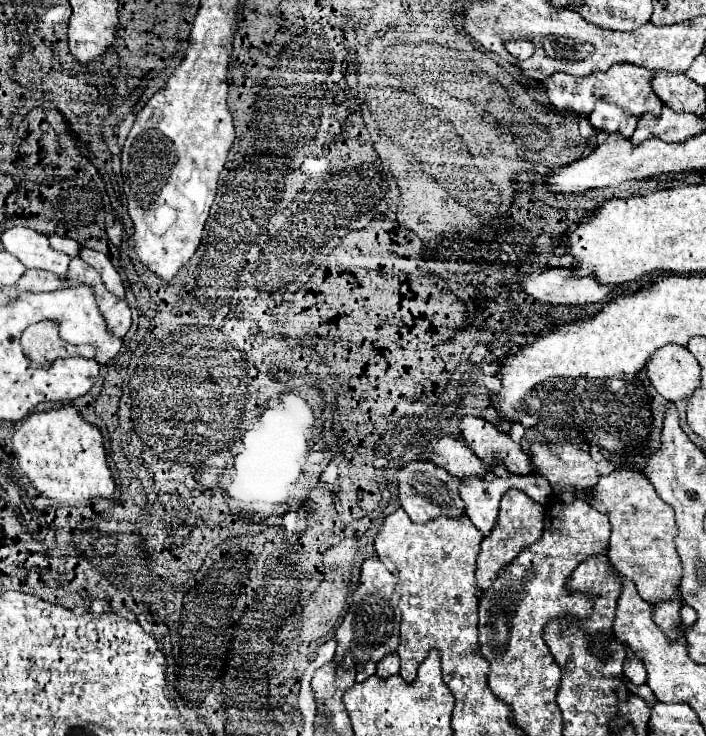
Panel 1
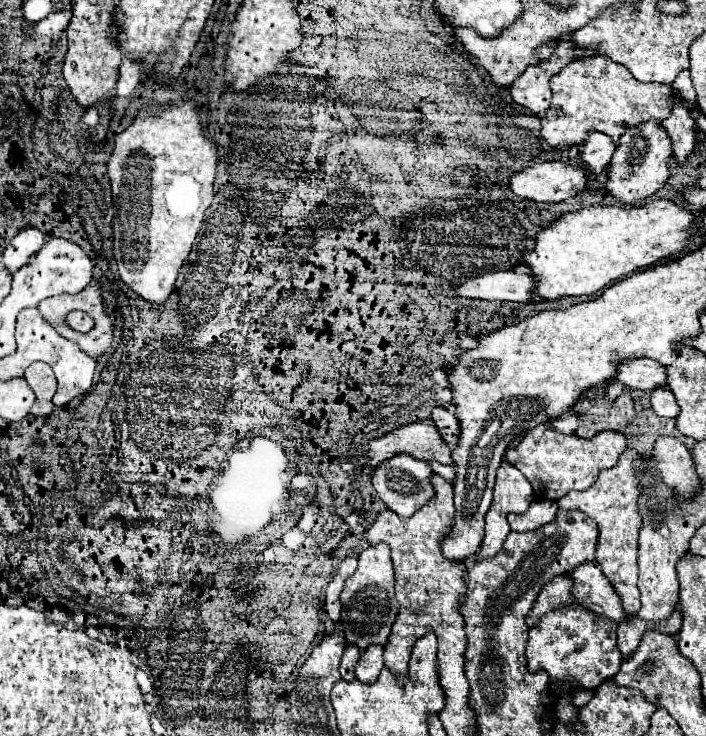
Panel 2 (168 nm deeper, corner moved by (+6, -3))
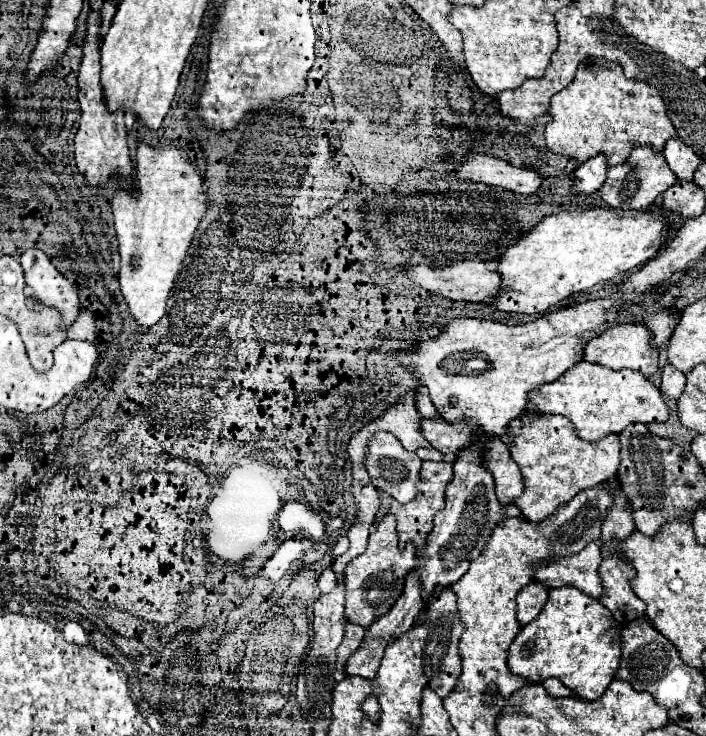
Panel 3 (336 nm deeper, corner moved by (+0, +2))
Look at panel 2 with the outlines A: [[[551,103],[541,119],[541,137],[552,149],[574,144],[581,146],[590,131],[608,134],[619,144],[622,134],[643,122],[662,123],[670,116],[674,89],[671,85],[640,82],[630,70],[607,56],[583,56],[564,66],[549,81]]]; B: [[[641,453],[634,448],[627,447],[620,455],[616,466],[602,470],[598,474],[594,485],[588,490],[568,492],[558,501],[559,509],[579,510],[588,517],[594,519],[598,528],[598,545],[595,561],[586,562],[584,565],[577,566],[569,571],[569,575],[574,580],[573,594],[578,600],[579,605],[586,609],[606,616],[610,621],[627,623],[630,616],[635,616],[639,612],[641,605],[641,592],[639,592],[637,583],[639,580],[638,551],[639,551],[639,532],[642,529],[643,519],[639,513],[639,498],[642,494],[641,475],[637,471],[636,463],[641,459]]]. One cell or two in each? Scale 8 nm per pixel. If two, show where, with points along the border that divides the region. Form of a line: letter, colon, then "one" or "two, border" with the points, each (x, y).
A: one
B: two, border (595, 560), (603, 575), (618, 594), (622, 608), (629, 616)

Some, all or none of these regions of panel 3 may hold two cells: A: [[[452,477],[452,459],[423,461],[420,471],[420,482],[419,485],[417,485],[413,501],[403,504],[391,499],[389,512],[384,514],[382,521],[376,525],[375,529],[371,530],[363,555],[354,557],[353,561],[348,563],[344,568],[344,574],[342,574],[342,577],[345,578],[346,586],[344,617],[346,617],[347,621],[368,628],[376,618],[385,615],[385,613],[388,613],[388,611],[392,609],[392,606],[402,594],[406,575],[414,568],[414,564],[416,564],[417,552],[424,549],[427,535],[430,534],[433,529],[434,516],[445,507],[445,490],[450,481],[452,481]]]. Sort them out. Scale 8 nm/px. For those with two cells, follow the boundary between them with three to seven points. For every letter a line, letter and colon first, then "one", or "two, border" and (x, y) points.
A: two, border (389, 512), (396, 521), (398, 546), (402, 549), (410, 541), (416, 552)

